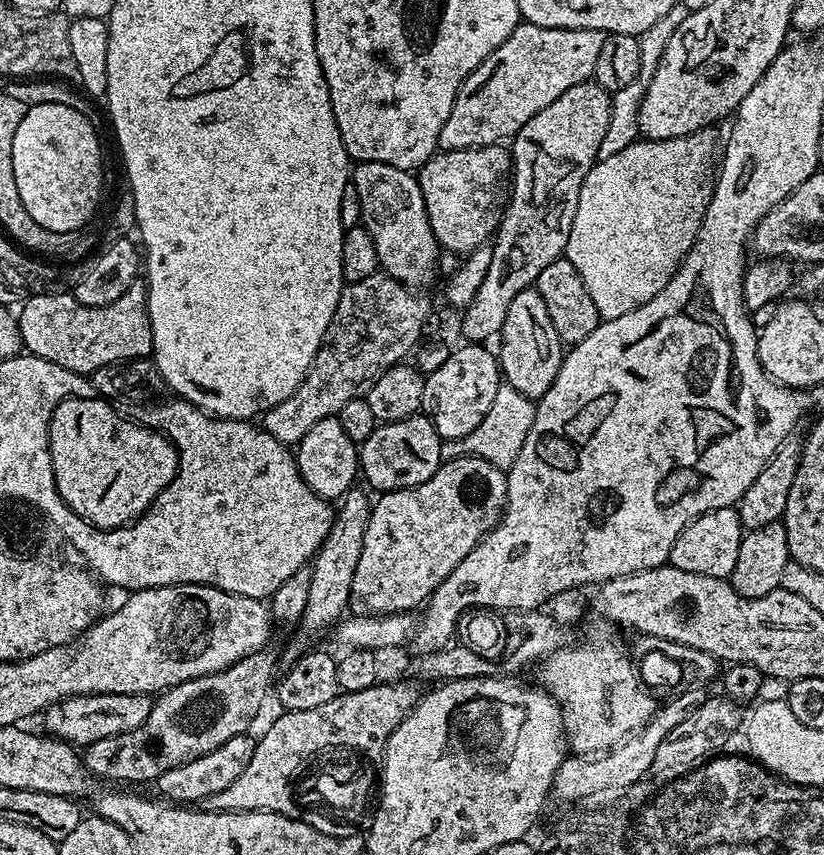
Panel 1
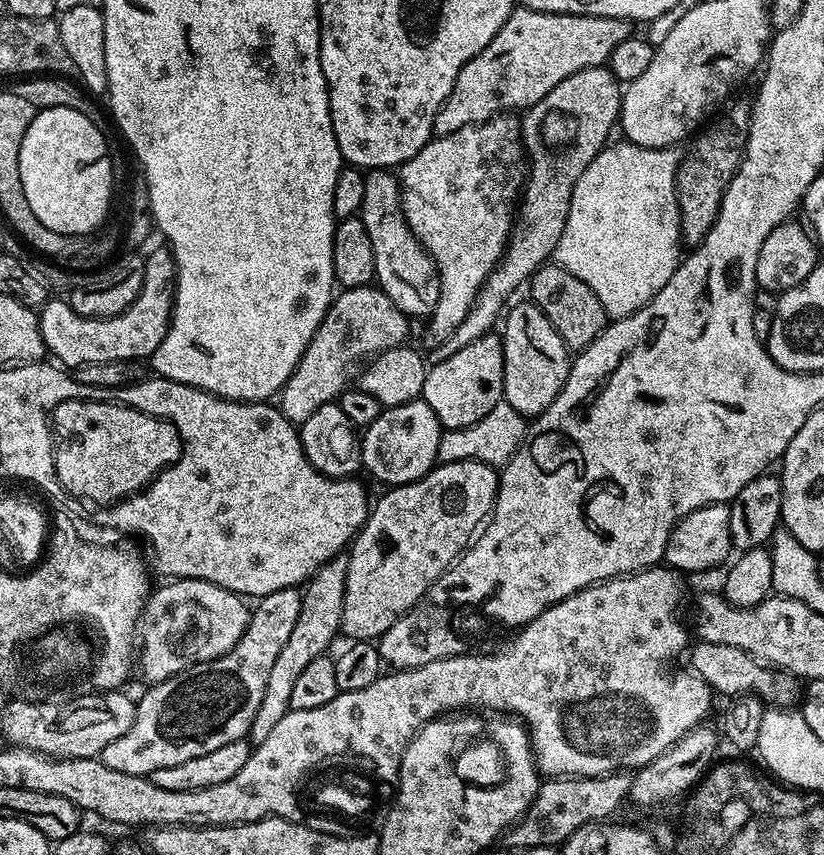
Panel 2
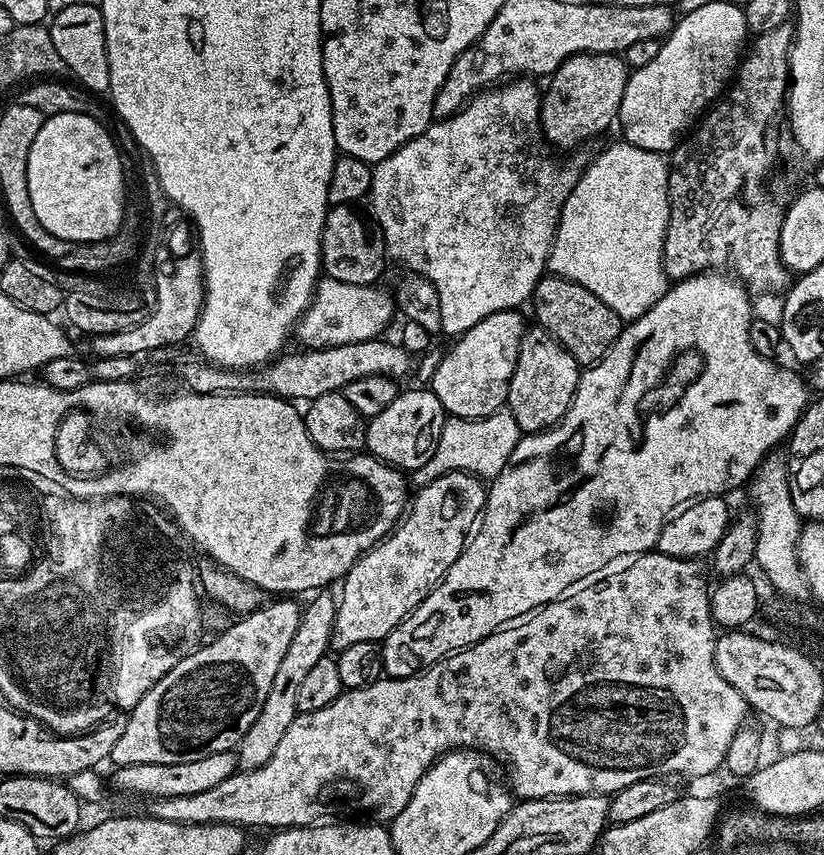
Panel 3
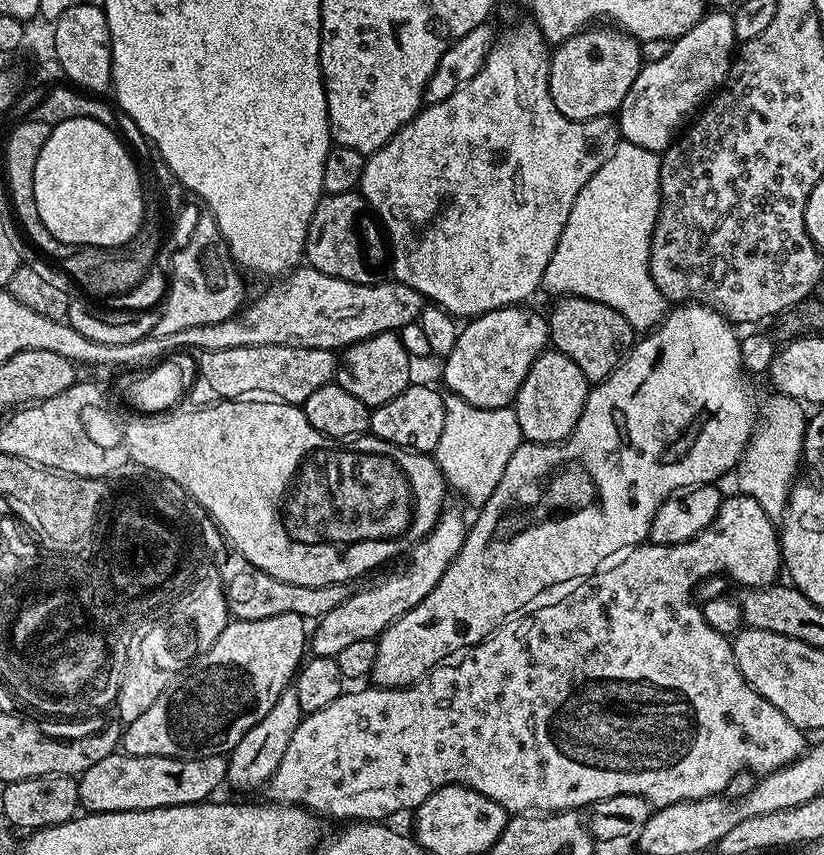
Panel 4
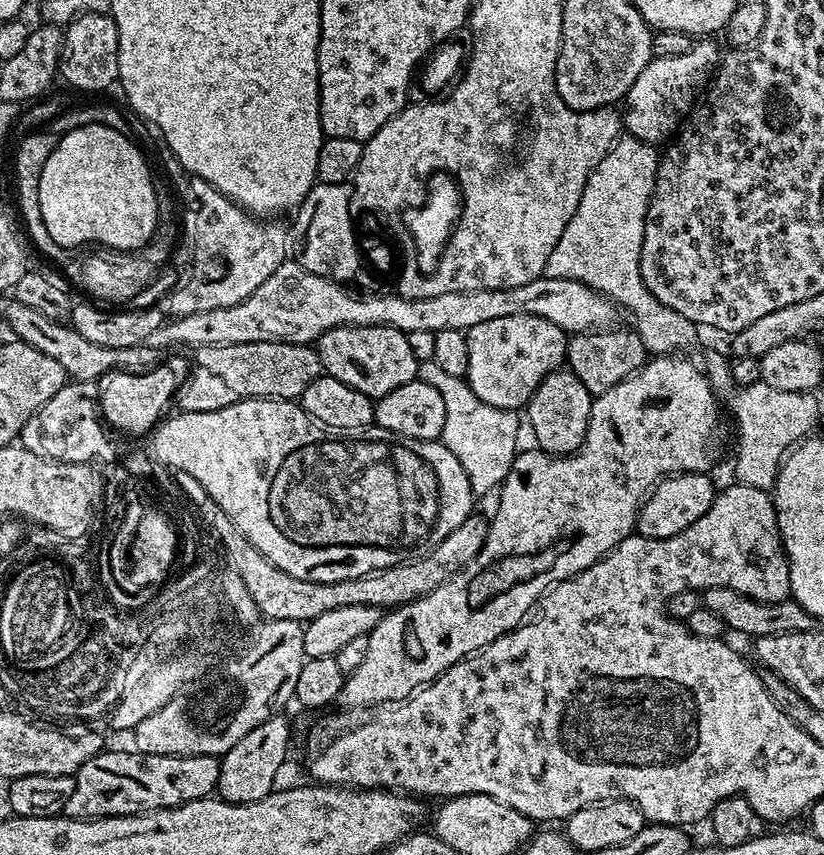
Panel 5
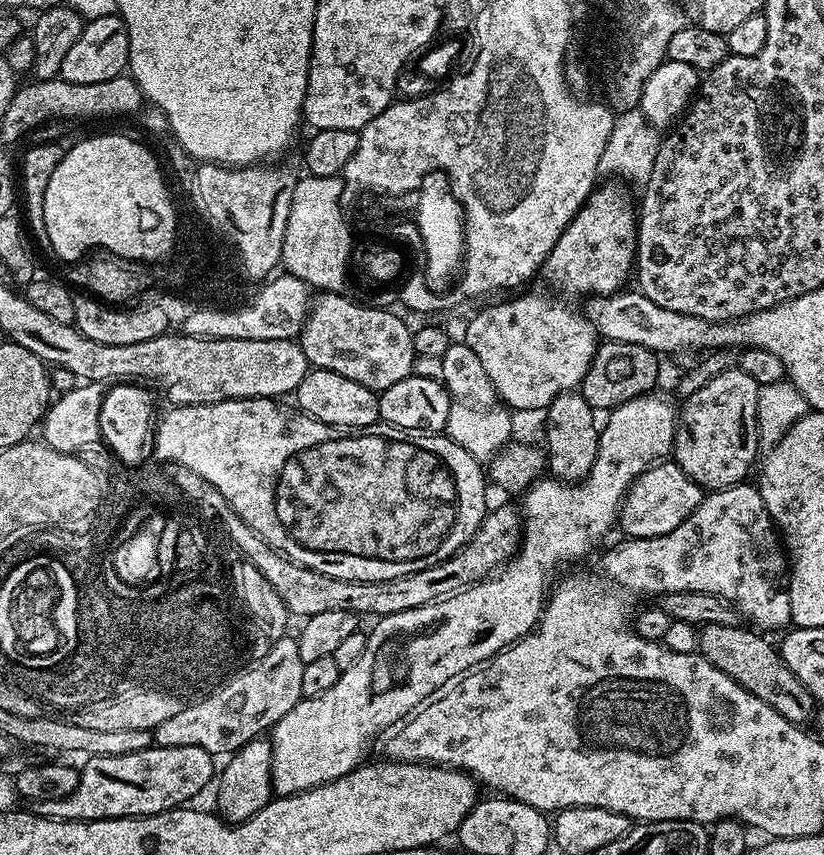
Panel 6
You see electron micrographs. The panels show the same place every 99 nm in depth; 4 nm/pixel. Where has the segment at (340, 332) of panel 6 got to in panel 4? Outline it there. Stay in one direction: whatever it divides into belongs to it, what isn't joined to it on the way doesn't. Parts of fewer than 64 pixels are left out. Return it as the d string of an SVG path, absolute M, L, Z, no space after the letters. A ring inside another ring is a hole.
M396 332L374 334L343 349L342 359L336 365L334 380L342 386L342 390L354 394L358 402L371 410L398 398L398 394L402 394L402 390L411 385L410 356Z

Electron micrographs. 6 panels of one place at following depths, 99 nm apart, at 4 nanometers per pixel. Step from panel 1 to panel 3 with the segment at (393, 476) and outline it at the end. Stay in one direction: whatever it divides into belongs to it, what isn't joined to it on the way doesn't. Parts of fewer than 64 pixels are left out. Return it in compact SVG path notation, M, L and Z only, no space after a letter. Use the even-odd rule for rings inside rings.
M431 387L397 391L394 402L390 402L382 414L367 421L364 434L367 451L393 468L415 470L426 466L426 462L430 462L430 454L434 454L434 446L438 446L438 434L442 434L445 419L442 402L438 402Z

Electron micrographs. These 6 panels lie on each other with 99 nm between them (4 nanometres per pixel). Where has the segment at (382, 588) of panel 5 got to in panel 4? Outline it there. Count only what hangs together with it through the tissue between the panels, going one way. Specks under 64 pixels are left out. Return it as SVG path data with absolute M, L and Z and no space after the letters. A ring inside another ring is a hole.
M228 554L221 560L219 583L223 597L228 601L229 613L238 620L274 618L274 614L298 614L306 622L316 622L330 614L334 606L346 602L350 594L348 584L294 586L290 582L282 582L266 574L266 570L254 566L254 562L246 562L246 558L239 554Z

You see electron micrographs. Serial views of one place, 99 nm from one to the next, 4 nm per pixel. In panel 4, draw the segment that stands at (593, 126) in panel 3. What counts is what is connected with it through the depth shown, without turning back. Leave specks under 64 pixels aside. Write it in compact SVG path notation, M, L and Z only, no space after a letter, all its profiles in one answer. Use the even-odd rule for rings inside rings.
M610 26L585 29L557 45L550 56L550 92L558 110L571 120L617 113L643 68L640 45L632 36Z

